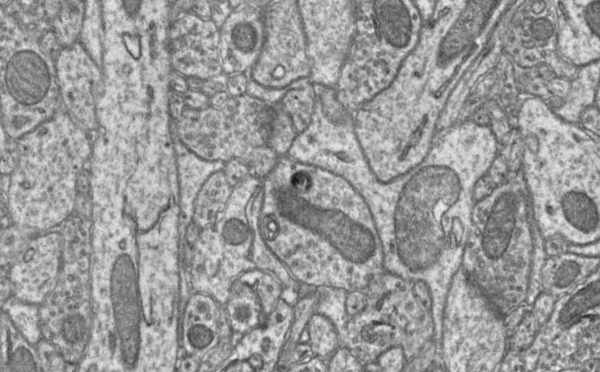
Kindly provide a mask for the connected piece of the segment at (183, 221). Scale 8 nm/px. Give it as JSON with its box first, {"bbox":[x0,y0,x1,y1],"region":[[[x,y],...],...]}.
{"bbox":[172,121,226,244],"region":[[[172,121],[172,140],[179,181],[180,214],[178,233],[180,243],[185,244],[186,228],[190,223],[193,223],[196,196],[209,176],[214,172],[222,171],[226,162],[202,159],[188,149],[175,133],[174,121]]]}

